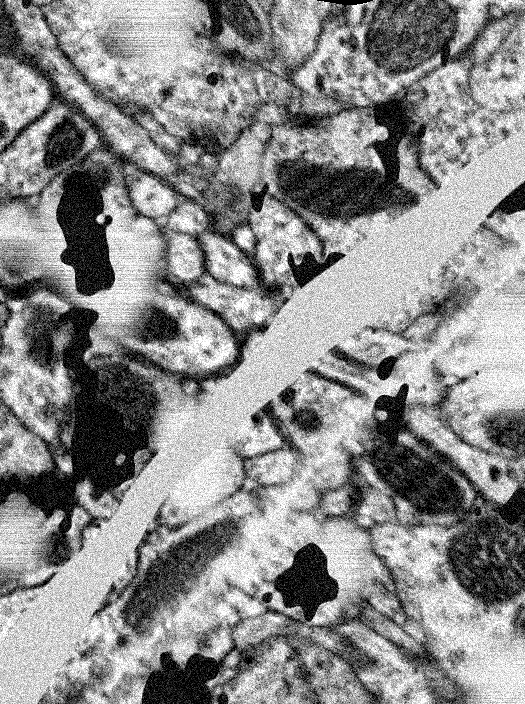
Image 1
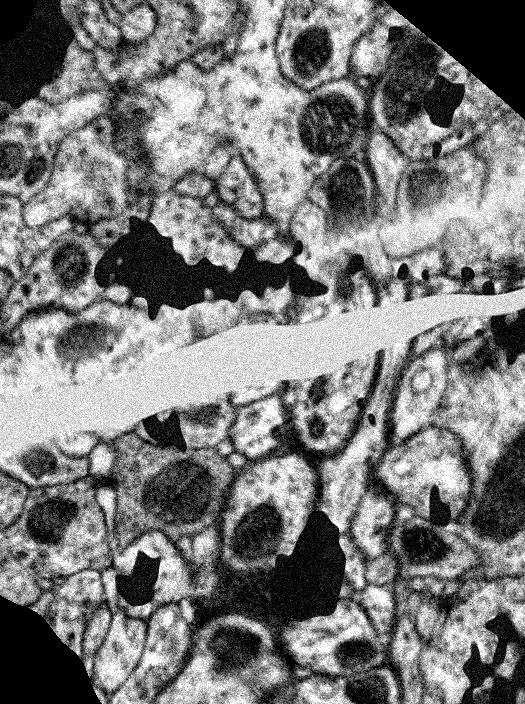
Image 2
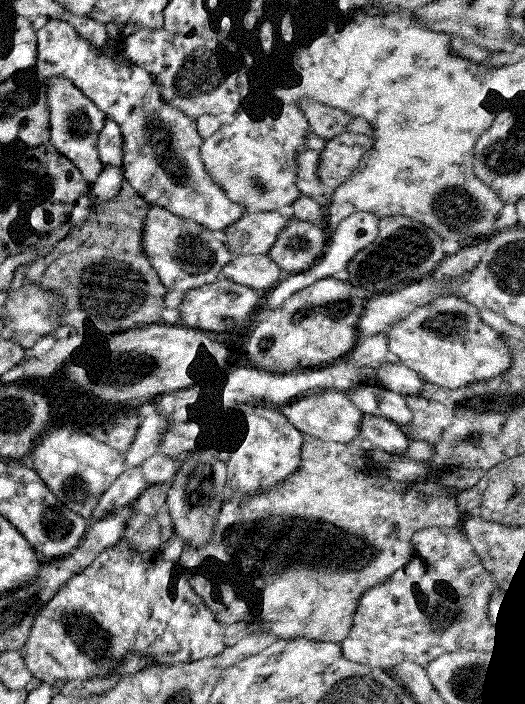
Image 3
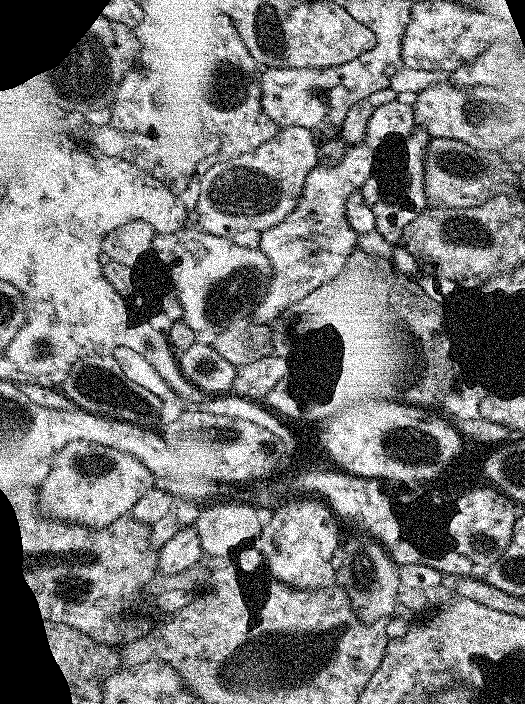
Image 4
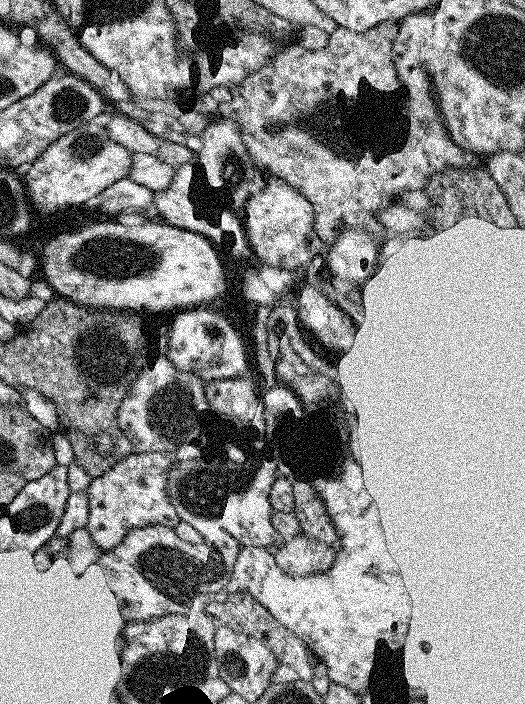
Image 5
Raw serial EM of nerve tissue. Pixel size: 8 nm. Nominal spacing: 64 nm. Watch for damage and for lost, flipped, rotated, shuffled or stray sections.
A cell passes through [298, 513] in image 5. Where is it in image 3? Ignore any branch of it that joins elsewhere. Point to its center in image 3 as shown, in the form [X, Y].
[338, 158]

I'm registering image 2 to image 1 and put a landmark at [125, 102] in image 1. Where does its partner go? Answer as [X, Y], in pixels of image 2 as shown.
[431, 674]

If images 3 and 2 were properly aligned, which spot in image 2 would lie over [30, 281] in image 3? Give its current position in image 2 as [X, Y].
[124, 557]

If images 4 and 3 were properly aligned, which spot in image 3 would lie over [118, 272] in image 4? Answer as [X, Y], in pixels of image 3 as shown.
[345, 140]

